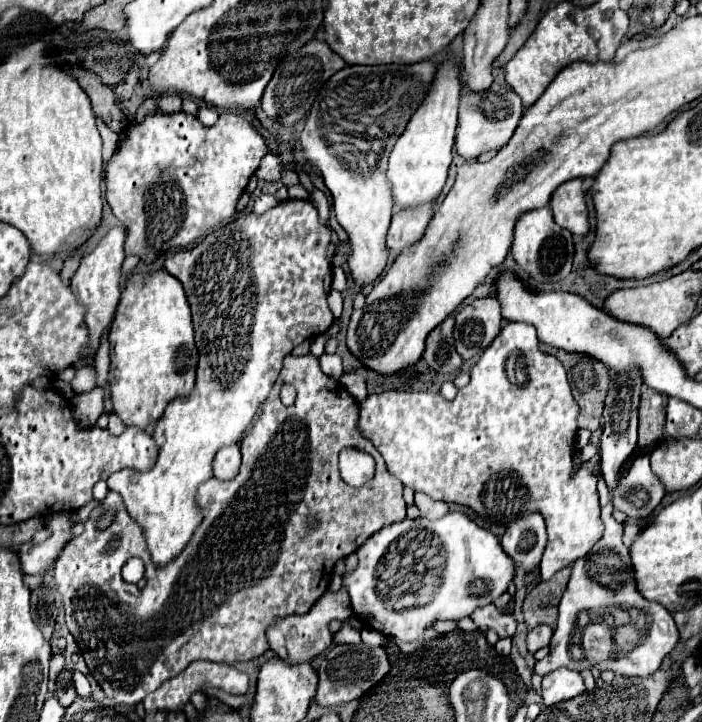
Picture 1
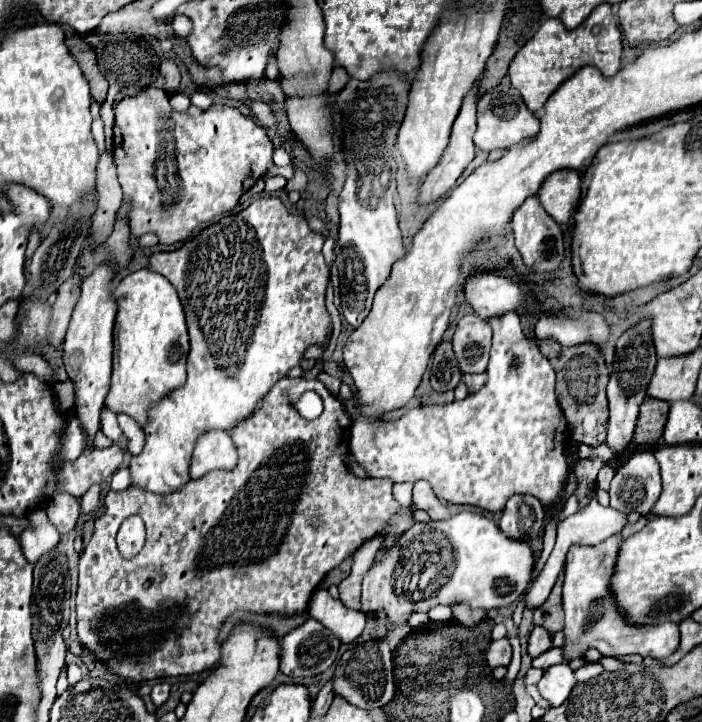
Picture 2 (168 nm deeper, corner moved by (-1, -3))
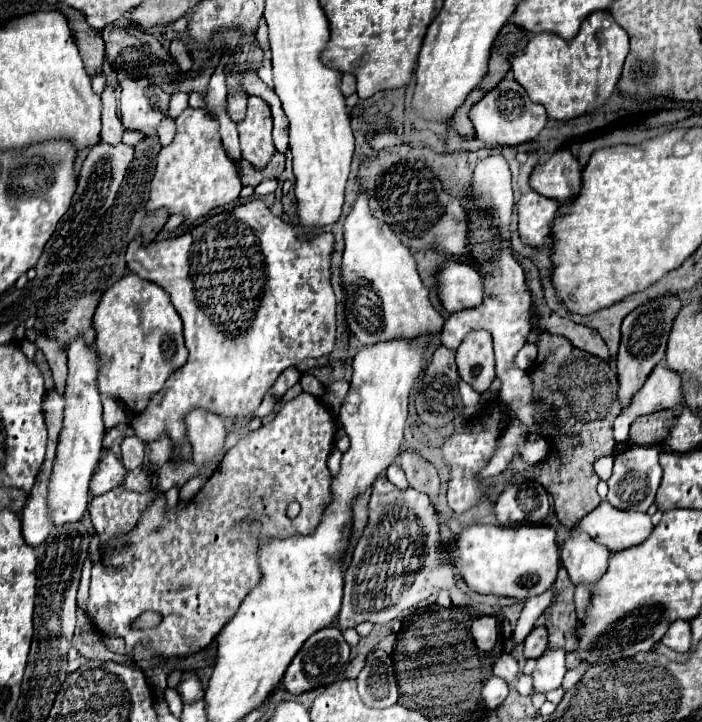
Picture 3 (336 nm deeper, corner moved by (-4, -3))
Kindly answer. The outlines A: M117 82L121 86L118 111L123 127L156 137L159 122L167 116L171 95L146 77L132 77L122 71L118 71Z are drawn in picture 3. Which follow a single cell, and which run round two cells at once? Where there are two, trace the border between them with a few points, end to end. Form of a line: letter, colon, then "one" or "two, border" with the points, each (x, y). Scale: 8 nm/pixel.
A: one

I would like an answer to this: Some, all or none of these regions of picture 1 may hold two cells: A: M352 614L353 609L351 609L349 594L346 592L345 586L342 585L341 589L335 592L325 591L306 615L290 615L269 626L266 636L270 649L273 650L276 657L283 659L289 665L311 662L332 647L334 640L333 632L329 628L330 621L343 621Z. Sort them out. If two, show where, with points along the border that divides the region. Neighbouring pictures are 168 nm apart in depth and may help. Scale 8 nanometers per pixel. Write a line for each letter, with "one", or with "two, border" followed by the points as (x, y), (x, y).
A: one

